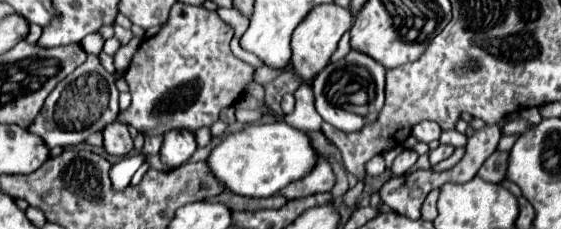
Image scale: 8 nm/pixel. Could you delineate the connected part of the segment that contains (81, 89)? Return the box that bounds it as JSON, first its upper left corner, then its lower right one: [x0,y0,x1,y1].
[27,56,119,148]

